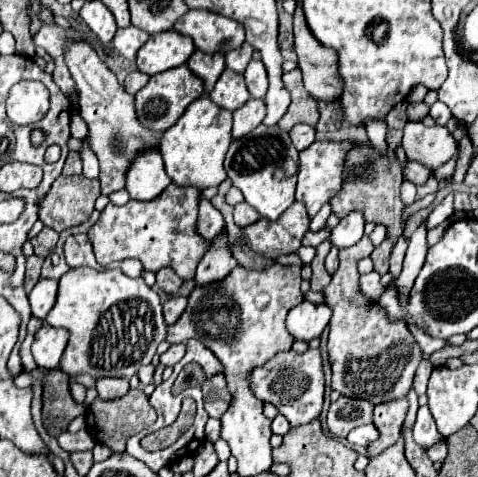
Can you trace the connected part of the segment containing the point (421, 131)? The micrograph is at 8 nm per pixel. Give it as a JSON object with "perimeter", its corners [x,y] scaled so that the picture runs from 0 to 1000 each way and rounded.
{"perimeter":[[[885,256],[847,260],[839,306],[856,335],[893,348],[902,361],[960,323],[960,298],[931,264],[897,268]]]}

